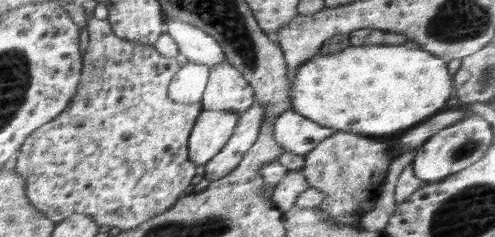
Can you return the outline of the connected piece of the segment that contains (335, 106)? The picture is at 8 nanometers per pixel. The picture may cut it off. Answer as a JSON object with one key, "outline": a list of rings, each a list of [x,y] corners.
{"outline":[[[414,41],[401,45],[348,45],[344,50],[330,53],[322,49],[293,73],[289,73],[287,80],[292,82],[294,112],[316,121],[316,124],[372,138],[398,135],[431,118],[446,104],[453,82],[446,70],[444,58],[420,48]]]}

